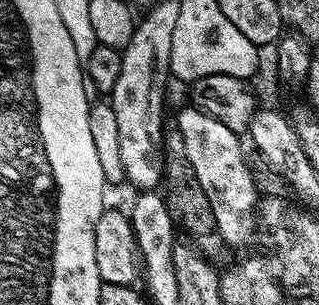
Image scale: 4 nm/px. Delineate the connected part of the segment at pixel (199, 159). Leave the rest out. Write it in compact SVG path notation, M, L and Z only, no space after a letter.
M195 107L179 111L176 127L180 135L184 135L184 151L188 151L188 160L196 171L196 179L200 179L204 195L208 195L208 203L212 203L212 215L216 215L218 234L226 240L227 246L234 247L245 235L246 228L252 225L250 211L256 207L260 197L250 174L251 166L248 161L246 165L246 157L242 154L239 134L233 133L224 123Z

